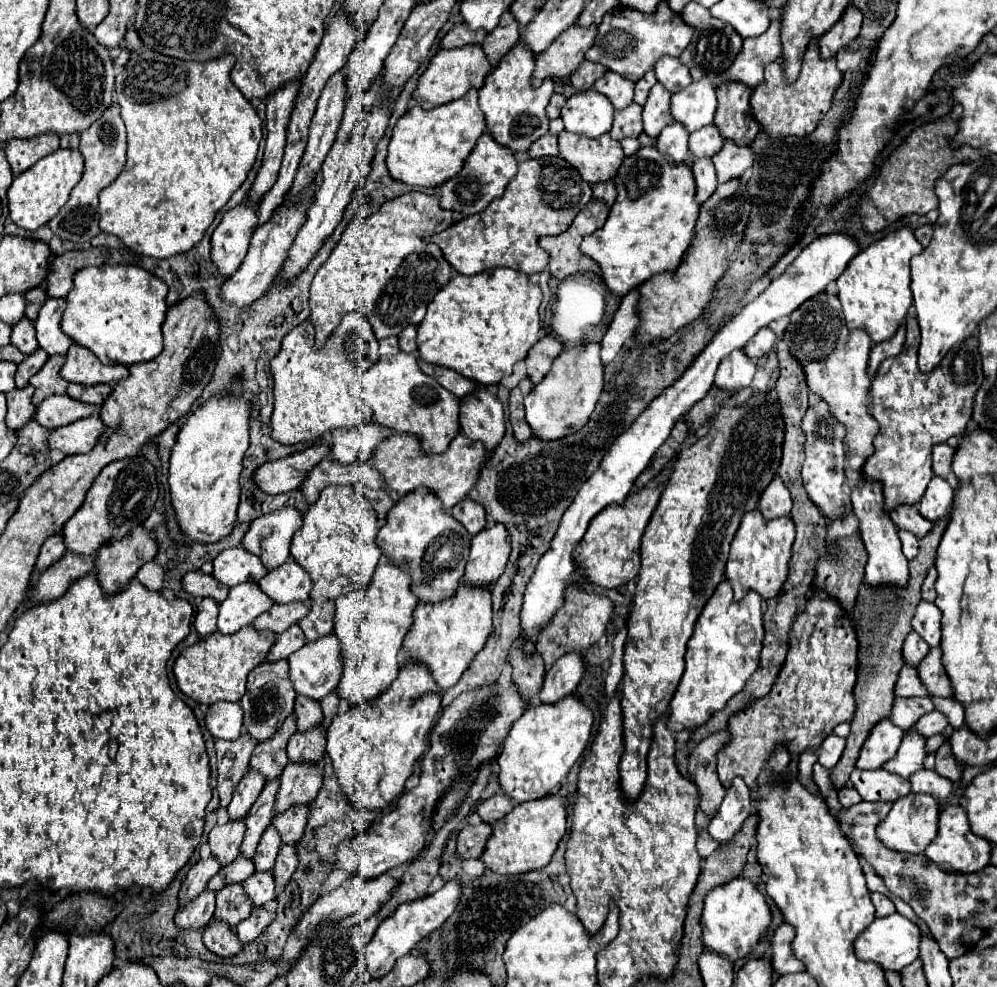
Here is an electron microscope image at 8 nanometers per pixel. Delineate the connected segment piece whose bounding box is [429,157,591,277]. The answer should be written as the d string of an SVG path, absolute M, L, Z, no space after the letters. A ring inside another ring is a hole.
M543 157L543 161L527 159L527 161L519 163L517 175L507 183L505 193L499 199L495 199L485 211L469 215L469 217L461 219L459 223L451 225L449 229L445 229L437 235L431 235L429 241L439 245L447 263L457 273L467 275L467 277L477 275L487 269L493 269L493 267L511 267L515 271L535 275L535 273L545 271L545 267L549 263L547 253L537 245L539 237L559 235L565 229L569 229L569 225L573 223L573 219L577 217L577 213L581 211L581 207L587 201L591 201L591 185L587 181L583 181L581 175L563 157Z

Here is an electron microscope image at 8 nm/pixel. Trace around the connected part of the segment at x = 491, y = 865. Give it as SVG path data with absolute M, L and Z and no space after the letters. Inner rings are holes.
M559 793L543 797L541 801L527 801L525 805L515 805L501 821L493 823L493 833L485 845L483 855L479 857L487 869L499 875L519 875L525 871L535 871L545 867L559 841L567 833L567 811L565 797Z

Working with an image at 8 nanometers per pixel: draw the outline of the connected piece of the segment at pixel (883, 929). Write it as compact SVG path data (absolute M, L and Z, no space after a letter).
M893 913L885 919L875 919L857 939L855 939L855 955L861 961L873 961L881 965L885 971L901 971L909 963L919 957L919 929L907 917Z

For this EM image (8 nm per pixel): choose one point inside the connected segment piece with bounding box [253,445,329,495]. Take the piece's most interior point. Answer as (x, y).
(282, 475)

